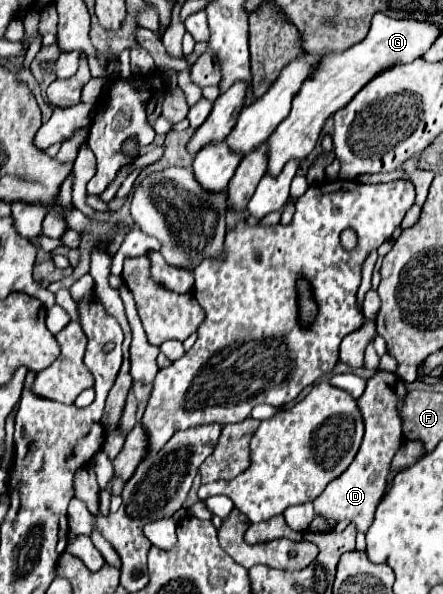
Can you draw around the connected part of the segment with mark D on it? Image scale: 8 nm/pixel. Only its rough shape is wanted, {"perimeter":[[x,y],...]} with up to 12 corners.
{"perimeter":[[366,381],[364,439],[344,475],[314,501],[316,515],[366,533],[402,445],[406,383]]}

